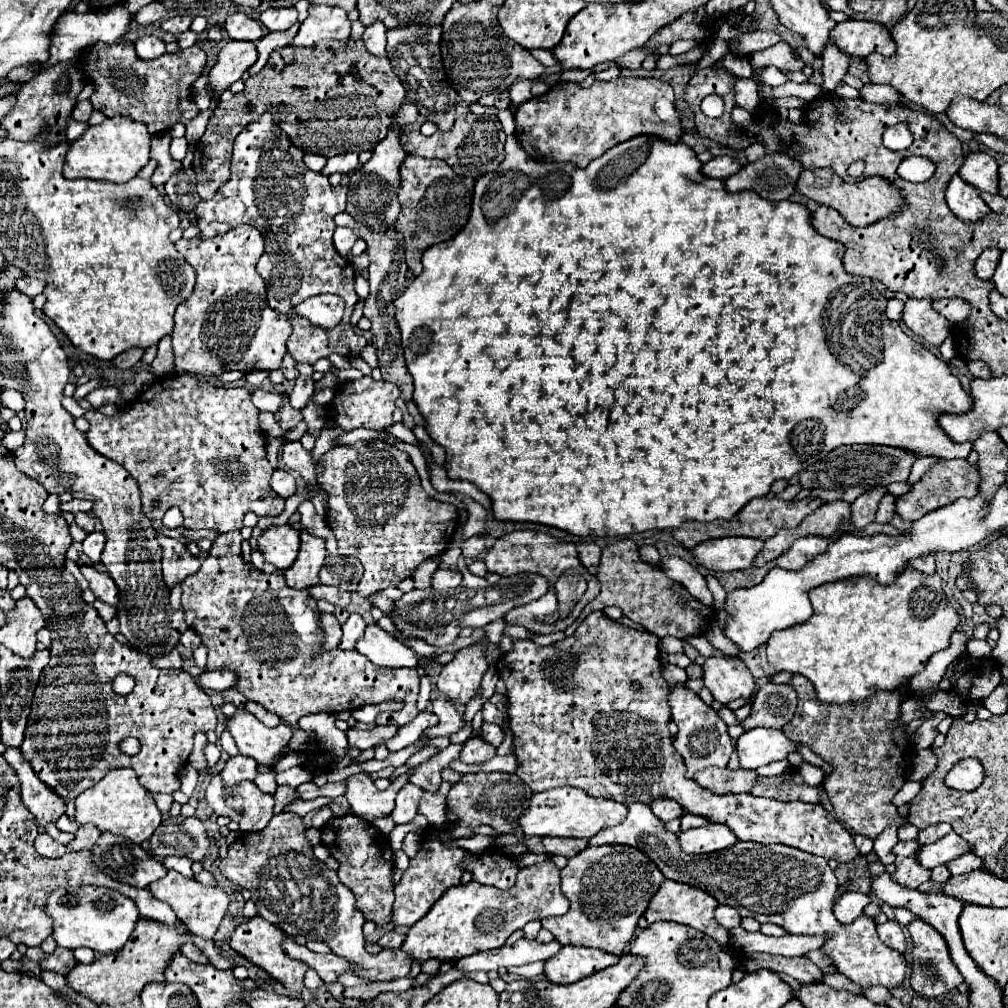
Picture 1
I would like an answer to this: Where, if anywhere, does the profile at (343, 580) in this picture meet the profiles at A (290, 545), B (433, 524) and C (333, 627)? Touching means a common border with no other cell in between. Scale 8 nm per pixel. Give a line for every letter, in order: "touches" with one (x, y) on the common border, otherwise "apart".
A: apart
B: touches (360, 564)
C: apart

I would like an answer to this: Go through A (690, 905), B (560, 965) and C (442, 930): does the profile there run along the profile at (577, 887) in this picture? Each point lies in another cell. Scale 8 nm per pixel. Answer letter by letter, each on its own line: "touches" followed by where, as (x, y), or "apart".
A: touches (649, 902)
B: touches (592, 947)
C: touches (563, 895)

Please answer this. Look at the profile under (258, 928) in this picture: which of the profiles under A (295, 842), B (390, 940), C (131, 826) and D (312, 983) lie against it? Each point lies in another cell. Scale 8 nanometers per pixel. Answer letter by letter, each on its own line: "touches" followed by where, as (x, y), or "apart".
A: touches (271, 923)
B: apart
C: apart
D: touches (304, 978)

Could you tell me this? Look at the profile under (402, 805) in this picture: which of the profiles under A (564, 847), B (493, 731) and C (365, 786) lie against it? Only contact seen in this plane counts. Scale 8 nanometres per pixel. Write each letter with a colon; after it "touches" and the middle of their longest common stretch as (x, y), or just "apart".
A: apart
B: apart
C: touches (395, 798)

